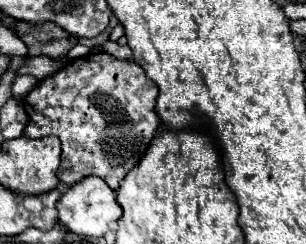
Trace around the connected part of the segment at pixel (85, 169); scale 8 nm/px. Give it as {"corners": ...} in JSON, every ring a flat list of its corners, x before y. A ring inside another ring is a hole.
{"corners":[[106,52,88,54,84,58,68,62,60,72,40,80,34,90,24,98,24,108,28,112,28,126,24,136,42,138,58,136,62,142,62,164,58,168,58,178,62,186,72,186,88,176,100,176,112,190,118,190,120,180,138,164,150,140,158,132,162,120,156,114,158,86,146,76,142,66,134,60,120,60]]}

